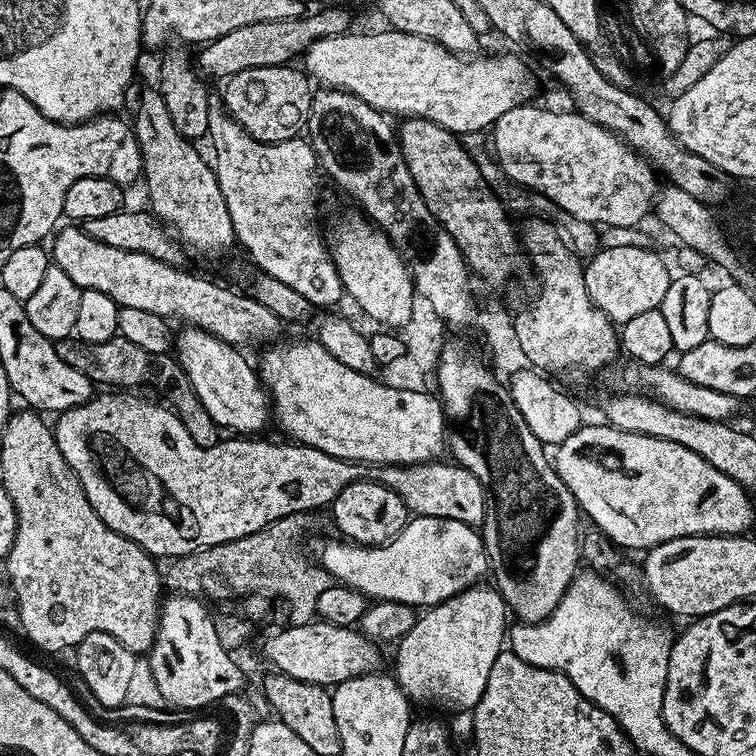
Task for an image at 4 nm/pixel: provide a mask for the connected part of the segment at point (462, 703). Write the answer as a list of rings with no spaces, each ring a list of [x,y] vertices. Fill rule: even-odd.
[[[472,585],[466,591],[460,591],[440,604],[431,605],[417,617],[410,633],[397,641],[394,675],[400,688],[413,703],[420,702],[438,708],[468,712],[480,701],[494,660],[500,651],[503,651],[504,634],[506,636],[508,632],[507,604],[495,587],[486,585]]]

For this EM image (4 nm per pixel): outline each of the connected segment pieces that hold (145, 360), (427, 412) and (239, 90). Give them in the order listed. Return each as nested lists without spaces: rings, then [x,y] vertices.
[[[119,334],[106,342],[97,344],[72,342],[68,346],[68,352],[66,348],[68,364],[74,366],[74,370],[82,370],[82,374],[86,374],[86,378],[90,378],[93,385],[112,384],[108,386],[116,390],[136,390],[139,389],[136,388],[139,384],[152,383],[156,388],[176,388],[180,384],[180,392],[170,393],[167,403],[180,417],[182,426],[186,426],[186,430],[190,430],[190,438],[194,438],[194,442],[198,442],[198,446],[207,448],[220,443],[222,439],[220,425],[214,422],[214,418],[210,418],[206,406],[202,406],[202,398],[198,398],[198,394],[194,394],[194,386],[190,382],[190,378],[185,376],[184,368],[175,355],[150,354],[146,350],[142,350],[142,346],[130,342]]]
[[[319,339],[312,340],[296,340],[293,344],[273,343],[271,346],[265,347],[264,352],[260,356],[260,364],[258,360],[258,375],[261,384],[268,389],[270,397],[270,408],[274,413],[274,420],[280,423],[280,428],[285,432],[285,437],[291,438],[295,443],[305,444],[311,448],[322,450],[326,454],[330,454],[334,458],[342,458],[343,460],[351,460],[357,464],[365,466],[379,466],[382,464],[427,464],[435,461],[437,458],[443,457],[446,452],[446,421],[444,418],[443,407],[435,395],[424,393],[415,393],[409,390],[392,389],[384,384],[382,379],[375,375],[359,372],[358,370],[350,370],[350,366],[342,366],[342,362],[338,362],[338,358],[334,358],[334,354],[330,354],[330,350],[326,350],[320,345]]]
[[[286,64],[262,66],[227,77],[225,84],[228,85],[222,93],[225,109],[258,142],[277,144],[295,140],[305,131],[312,109],[314,84],[297,68]]]

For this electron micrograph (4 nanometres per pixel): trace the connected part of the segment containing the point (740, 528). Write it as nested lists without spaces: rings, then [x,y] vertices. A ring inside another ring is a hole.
[[[607,422],[585,423],[563,440],[555,452],[556,472],[570,494],[574,494],[581,513],[587,519],[589,516],[597,524],[593,525],[621,550],[647,550],[683,536],[743,536],[752,524],[752,504],[744,493],[747,492],[745,485],[714,470],[706,458],[678,442],[623,432]]]

